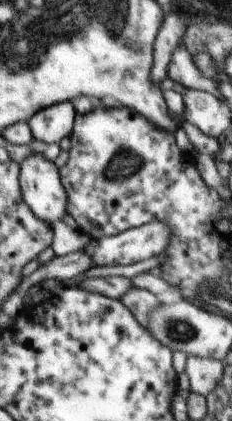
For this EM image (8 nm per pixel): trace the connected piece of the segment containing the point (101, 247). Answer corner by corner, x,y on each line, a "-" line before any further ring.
151,222
133,228
121,235
105,235
85,245
85,253
96,266
133,265
153,255
164,253
169,247
173,232
165,222

